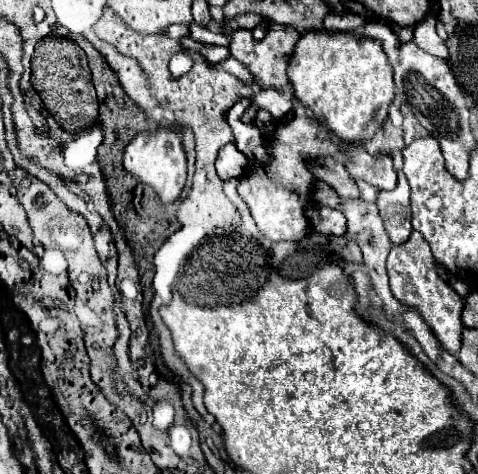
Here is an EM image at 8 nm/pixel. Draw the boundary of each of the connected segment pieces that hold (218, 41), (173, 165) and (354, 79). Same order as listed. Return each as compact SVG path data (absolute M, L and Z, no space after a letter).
M192 24L190 32L192 32L192 38L202 42L202 44L216 44L216 46L228 46L230 44L228 36L218 34L218 32L210 32L206 26L200 26L200 24Z
M180 126L174 128L156 128L156 132L138 134L124 152L124 168L134 174L140 182L152 186L164 204L172 204L184 184L186 184L186 152L182 144Z
M320 28L320 30L310 30L302 34L290 58L288 76L294 86L296 98L314 114L314 118L320 120L320 124L324 124L330 130L330 134L334 134L338 140L346 144L370 140L386 120L388 104L394 98L392 68L386 60L382 44L366 36L356 36L354 32Z

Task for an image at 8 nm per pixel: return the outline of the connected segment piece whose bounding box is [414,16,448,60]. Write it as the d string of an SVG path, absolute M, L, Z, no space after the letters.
M426 16L420 24L416 24L414 30L414 42L426 50L428 54L434 54L438 58L448 58L448 48L444 44L444 40L440 40L440 36L436 34L436 18L434 16Z

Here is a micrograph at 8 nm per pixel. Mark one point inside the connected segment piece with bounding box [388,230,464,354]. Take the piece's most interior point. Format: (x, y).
(413, 279)

